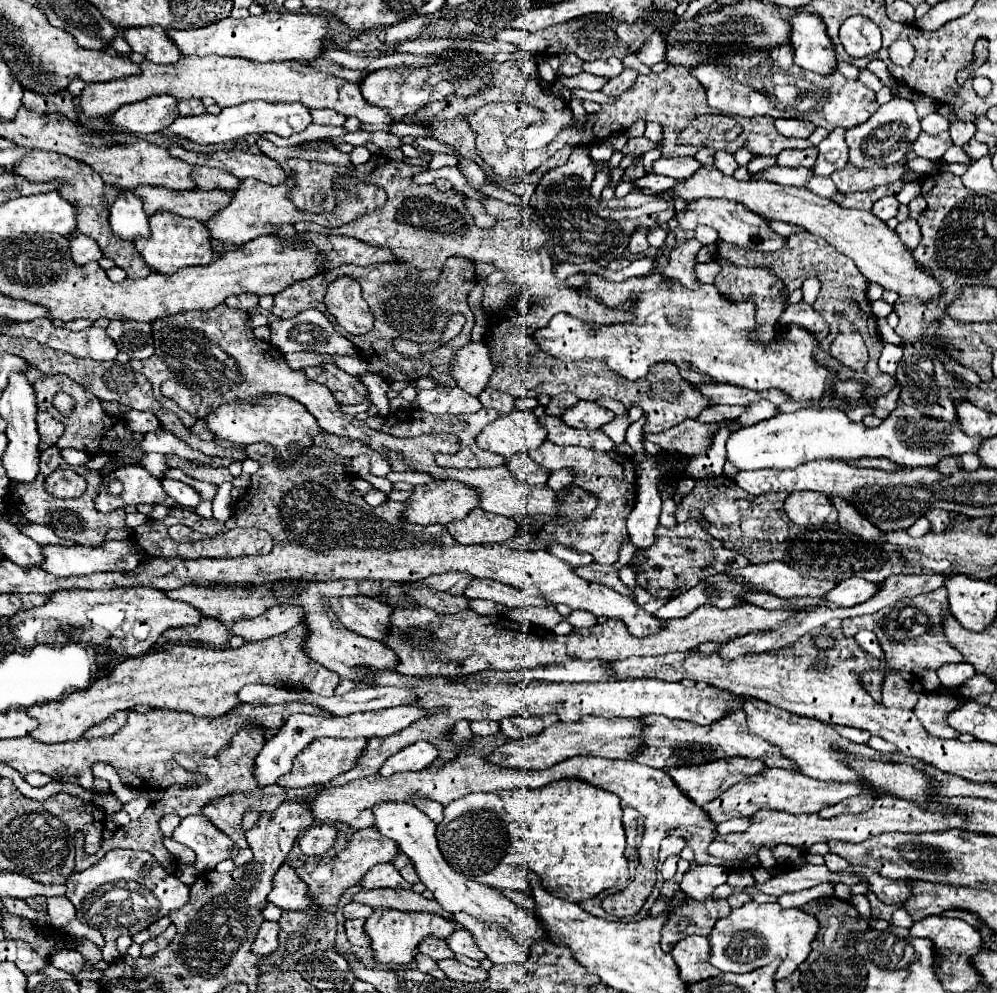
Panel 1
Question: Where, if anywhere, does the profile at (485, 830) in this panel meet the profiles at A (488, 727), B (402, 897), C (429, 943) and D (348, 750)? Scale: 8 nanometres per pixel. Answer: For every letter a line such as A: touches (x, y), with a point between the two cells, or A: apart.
A: apart
B: apart
C: apart
D: apart

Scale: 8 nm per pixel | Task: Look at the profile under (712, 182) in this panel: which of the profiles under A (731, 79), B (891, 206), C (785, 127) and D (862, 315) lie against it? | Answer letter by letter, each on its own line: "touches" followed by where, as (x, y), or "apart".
A: apart
B: touches (877, 217)
C: apart
D: touches (841, 253)

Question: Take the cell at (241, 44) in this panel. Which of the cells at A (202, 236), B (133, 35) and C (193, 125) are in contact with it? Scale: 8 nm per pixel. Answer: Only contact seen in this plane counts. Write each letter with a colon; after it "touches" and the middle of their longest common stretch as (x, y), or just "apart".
A: apart
B: touches (173, 42)
C: apart

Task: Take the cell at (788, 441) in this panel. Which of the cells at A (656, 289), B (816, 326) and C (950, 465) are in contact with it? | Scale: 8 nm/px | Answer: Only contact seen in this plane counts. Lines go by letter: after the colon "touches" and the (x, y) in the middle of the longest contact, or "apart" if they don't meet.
A: touches (815, 408)
B: apart
C: touches (944, 456)

